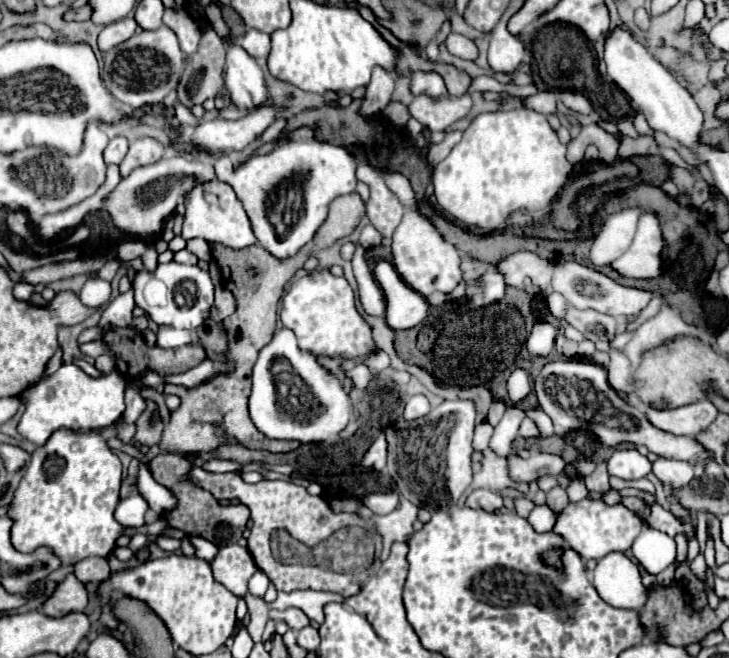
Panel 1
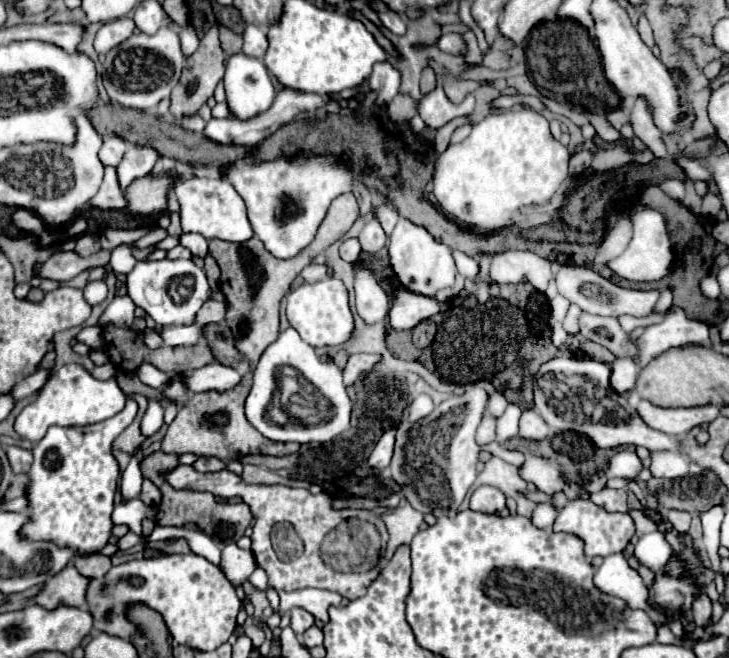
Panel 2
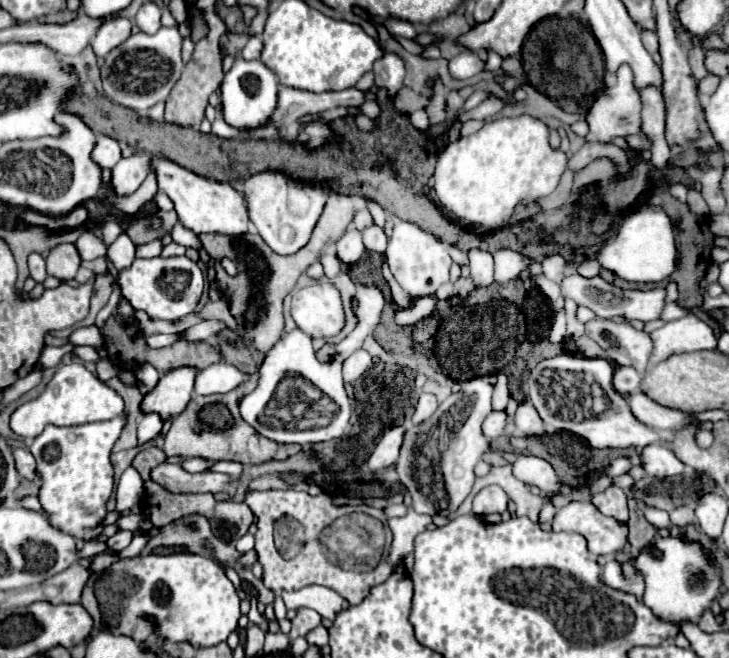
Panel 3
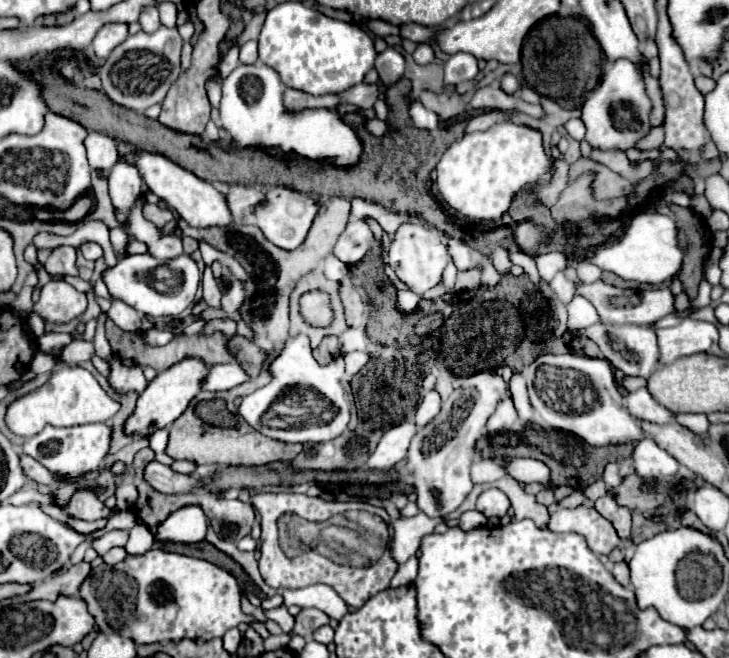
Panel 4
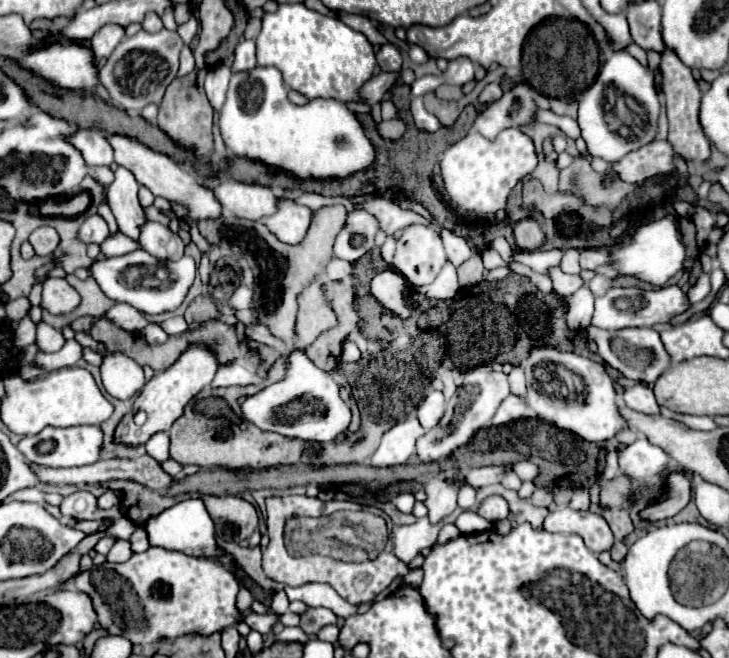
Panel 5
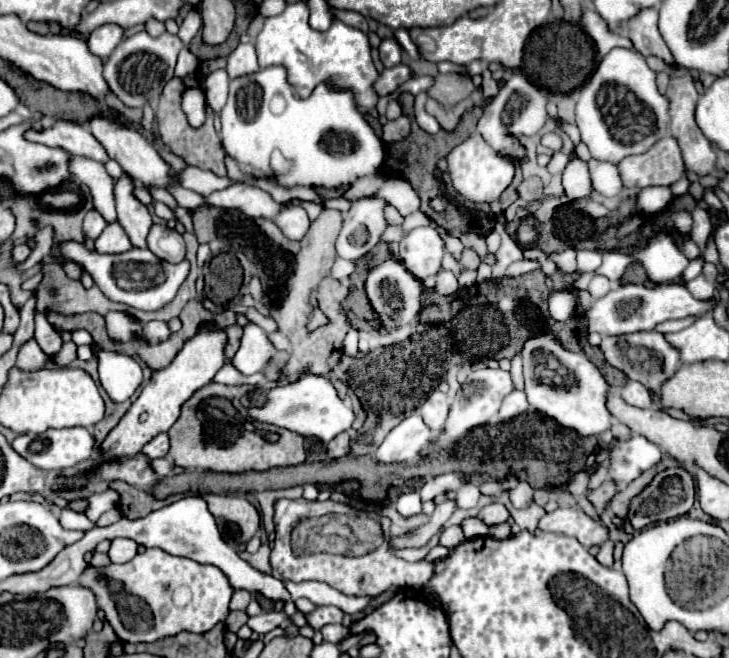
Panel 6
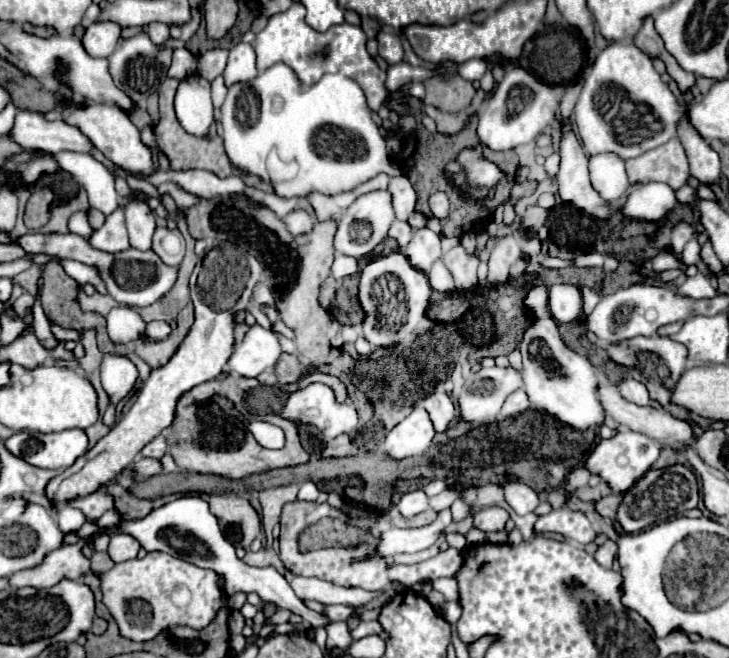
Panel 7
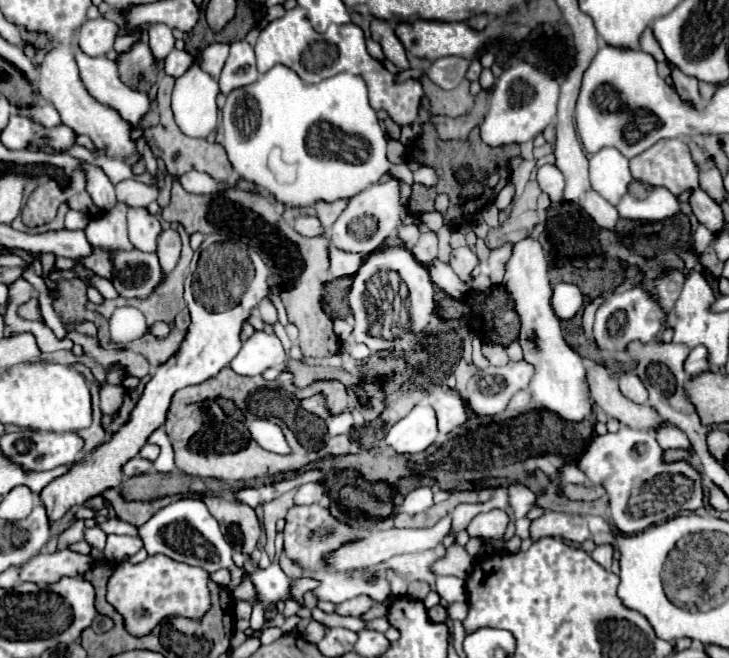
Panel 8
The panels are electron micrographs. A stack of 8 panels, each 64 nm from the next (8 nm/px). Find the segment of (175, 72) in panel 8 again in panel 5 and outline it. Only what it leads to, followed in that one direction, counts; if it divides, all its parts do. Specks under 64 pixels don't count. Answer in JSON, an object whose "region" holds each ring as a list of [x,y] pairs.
{"region":[[[188,46],[182,48],[182,54],[180,54],[180,72],[178,76],[186,76],[194,70],[194,56],[192,56],[192,50]]]}

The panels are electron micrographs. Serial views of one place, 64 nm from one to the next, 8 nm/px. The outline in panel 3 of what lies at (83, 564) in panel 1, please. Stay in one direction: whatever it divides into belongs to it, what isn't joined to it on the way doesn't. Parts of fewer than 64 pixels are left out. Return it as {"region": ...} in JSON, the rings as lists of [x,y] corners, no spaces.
{"region":[[[98,554],[94,560],[92,560],[92,570],[94,572],[104,572],[106,568],[110,568],[110,564],[114,564],[118,560],[118,556],[112,556],[112,554]]]}

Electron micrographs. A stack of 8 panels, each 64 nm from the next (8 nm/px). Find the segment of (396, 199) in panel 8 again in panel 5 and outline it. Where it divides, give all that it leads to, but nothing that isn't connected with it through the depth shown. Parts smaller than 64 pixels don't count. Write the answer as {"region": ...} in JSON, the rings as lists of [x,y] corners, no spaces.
{"region":[[[356,210],[348,214],[346,226],[336,238],[334,256],[346,262],[356,262],[366,252],[374,248],[374,236],[378,232],[378,220],[364,210]]]}

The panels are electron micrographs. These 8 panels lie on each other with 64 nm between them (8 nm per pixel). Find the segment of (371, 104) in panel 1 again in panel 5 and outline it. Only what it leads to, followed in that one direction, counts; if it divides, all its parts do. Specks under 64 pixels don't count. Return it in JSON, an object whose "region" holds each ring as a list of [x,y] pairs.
{"region":[[[384,44],[376,54],[378,66],[382,72],[400,72],[402,70],[402,56],[394,44]]]}

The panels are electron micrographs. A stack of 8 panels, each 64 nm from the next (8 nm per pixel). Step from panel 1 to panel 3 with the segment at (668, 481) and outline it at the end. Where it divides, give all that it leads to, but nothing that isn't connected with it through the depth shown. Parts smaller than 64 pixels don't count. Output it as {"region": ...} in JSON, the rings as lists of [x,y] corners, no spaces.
{"region":[[[652,444],[644,448],[642,463],[646,474],[658,479],[679,475],[685,468],[668,447],[660,444]]]}

